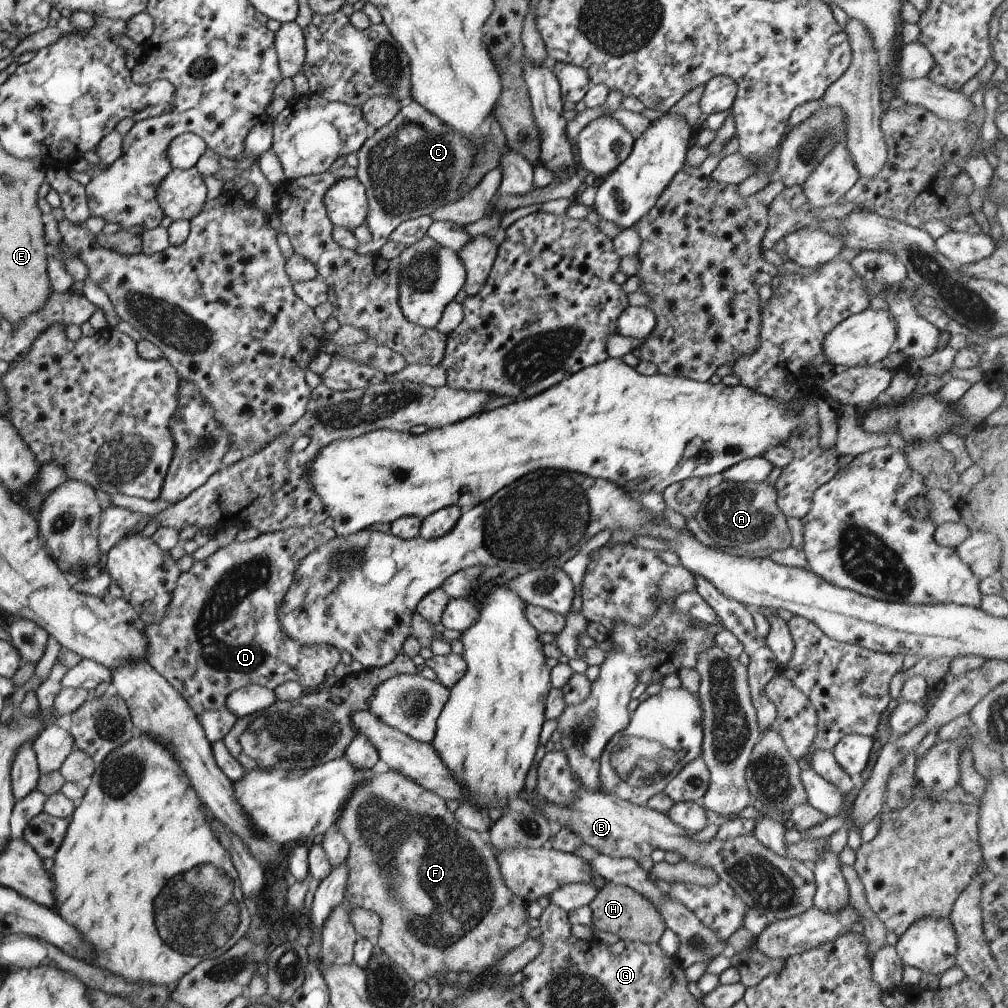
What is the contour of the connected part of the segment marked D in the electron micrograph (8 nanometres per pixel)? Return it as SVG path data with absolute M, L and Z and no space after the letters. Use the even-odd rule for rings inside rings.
M322 523L313 527L287 528L283 531L264 533L257 536L255 540L249 540L247 542L232 541L228 546L219 548L216 552L213 552L213 554L208 558L205 558L205 560L194 562L187 572L178 575L170 599L168 600L167 607L164 609L162 621L159 621L157 624L154 623L153 625L149 624L145 626L143 630L144 640L146 641L144 660L155 670L155 672L160 676L163 676L163 679L167 680L167 683L183 698L183 700L185 700L185 703L194 713L197 721L200 720L198 717L203 712L224 709L227 696L230 696L235 690L246 685L258 685L273 691L276 686L282 685L285 682L296 681L297 684L302 687L320 687L321 682L326 676L325 671L328 668L334 669L335 665L340 662L340 652L329 645L301 645L298 644L297 641L288 638L285 635L285 632L281 629L278 618L279 606L281 605L285 594L288 592L290 585L294 582L295 572L299 562L305 556L314 552L317 548L329 543L335 536L332 528L327 528L327 526L324 526Z

